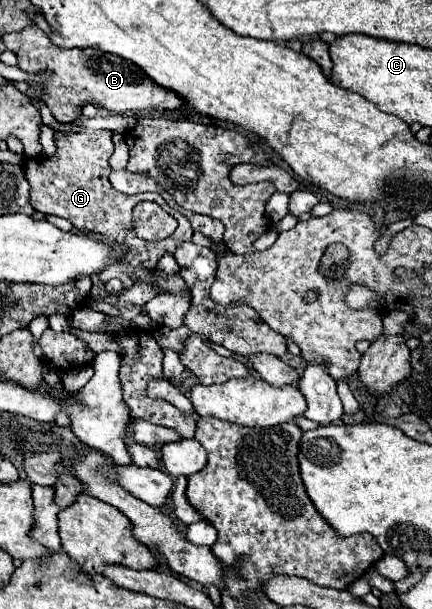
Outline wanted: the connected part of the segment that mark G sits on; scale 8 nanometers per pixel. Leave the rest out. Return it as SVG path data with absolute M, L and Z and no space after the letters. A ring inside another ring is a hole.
M102 129L102 131L82 131L82 133L72 133L72 135L60 135L56 139L56 153L52 157L40 155L36 159L26 159L24 173L32 181L30 205L34 207L34 211L42 211L44 215L64 217L82 233L96 233L100 237L106 237L108 241L118 243L120 247L126 249L124 259L128 259L132 267L154 267L160 257L164 257L166 253L174 253L178 243L182 241L192 241L196 245L216 251L214 243L208 237L200 239L198 233L190 227L188 219L180 211L168 207L166 201L158 193L142 193L142 195L118 193L108 181L108 175L112 171L108 165L108 159L112 151L114 151L114 145L112 145L110 131ZM140 201L154 201L166 213L170 213L178 221L176 233L158 243L138 239L134 233L134 223L132 223L132 209Z

